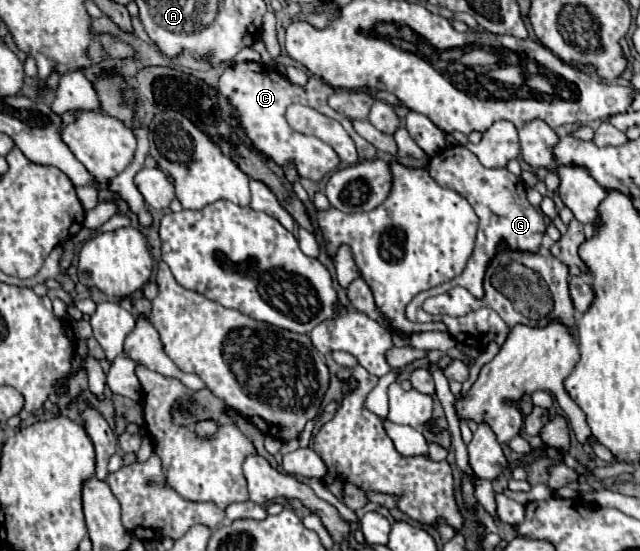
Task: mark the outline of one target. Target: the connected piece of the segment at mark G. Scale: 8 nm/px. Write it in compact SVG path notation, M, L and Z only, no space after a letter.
M446 147L446 149L442 149L436 157L430 159L428 171L430 171L432 179L438 185L460 193L472 205L472 209L476 211L480 221L478 221L478 233L476 233L476 241L474 241L474 251L472 251L466 267L464 267L464 271L458 277L454 277L454 279L450 279L450 281L446 281L446 283L442 283L442 285L438 285L434 289L418 293L410 301L410 305L406 307L406 317L410 321L416 321L416 323L436 321L434 315L428 315L422 309L422 303L424 303L424 299L428 299L432 295L438 295L438 293L444 293L454 285L464 285L472 295L476 295L480 299L484 295L484 289L482 289L484 271L488 267L488 261L494 257L498 245L504 241L512 249L538 251L540 243L542 243L542 233L546 231L546 223L544 223L542 213L536 207L532 207L528 203L528 199L526 199L526 185L522 183L522 179L512 175L504 167L498 167L498 169L482 167L482 163L478 163L478 157L472 151L468 151L466 147Z

